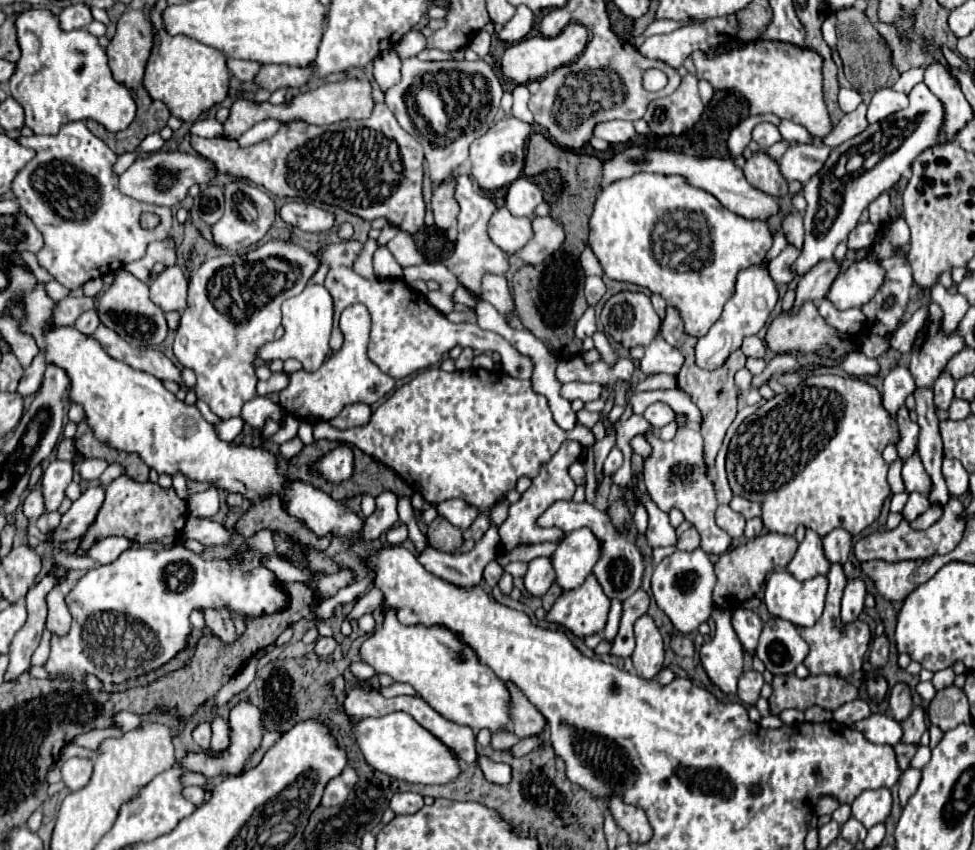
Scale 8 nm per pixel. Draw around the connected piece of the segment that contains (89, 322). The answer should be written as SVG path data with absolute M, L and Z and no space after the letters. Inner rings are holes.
M95 308L87 310L85 314L81 314L77 318L77 322L75 322L75 328L79 332L83 332L83 334L93 334L97 330L97 326L99 326L99 318L97 318L97 310Z

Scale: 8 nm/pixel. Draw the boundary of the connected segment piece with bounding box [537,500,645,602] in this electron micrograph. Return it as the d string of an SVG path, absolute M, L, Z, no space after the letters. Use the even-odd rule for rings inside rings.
M555 502L553 506L547 508L547 512L543 516L539 516L537 520L539 526L557 526L561 528L565 534L573 532L573 530L579 530L581 526L593 530L595 538L599 540L601 544L601 558L597 560L597 564L593 566L593 574L597 578L597 582L601 584L605 596L609 600L619 600L623 602L625 598L629 598L635 590L639 590L641 586L641 578L643 578L643 572L645 572L645 556L641 552L641 548L629 538L627 532L619 530L617 526L613 526L611 518L607 512L601 512L597 510L593 504L587 504L587 502Z

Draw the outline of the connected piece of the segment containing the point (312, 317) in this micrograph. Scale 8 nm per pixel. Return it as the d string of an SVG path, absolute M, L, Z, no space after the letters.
M307 286L301 294L283 302L283 328L285 334L281 340L269 342L259 350L263 360L287 360L295 358L303 364L305 372L315 372L329 354L329 334L333 324L333 300L325 286Z

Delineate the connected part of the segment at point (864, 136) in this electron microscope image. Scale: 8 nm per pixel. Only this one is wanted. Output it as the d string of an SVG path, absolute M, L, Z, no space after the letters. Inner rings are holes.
M917 84L909 92L909 106L891 114L889 118L869 124L861 134L833 148L825 166L805 184L803 196L807 200L805 210L805 242L801 256L793 264L797 274L805 274L821 260L833 258L839 242L847 240L847 234L857 226L861 212L885 190L893 188L911 162L927 148L939 142L939 130L943 124L943 106L931 94L925 84ZM871 158L875 166L871 170L849 172L847 164L865 164Z

